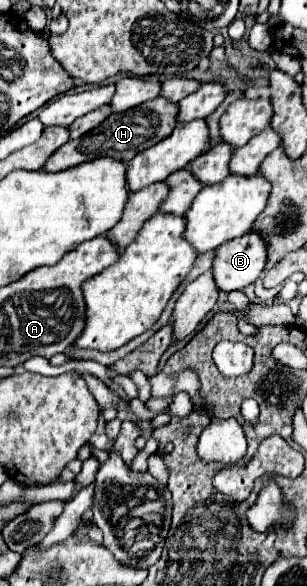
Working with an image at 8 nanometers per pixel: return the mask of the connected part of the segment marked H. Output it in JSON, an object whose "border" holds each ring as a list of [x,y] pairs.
{"border":[[[164,97],[150,99],[136,109],[124,111],[124,113],[112,113],[106,121],[102,121],[98,127],[88,131],[86,135],[64,143],[50,159],[48,165],[44,165],[44,171],[64,171],[100,157],[110,157],[122,163],[128,163],[134,155],[140,151],[156,145],[158,141],[166,139],[174,127],[176,127],[176,109],[178,105],[170,105],[170,101],[164,101]]]}

